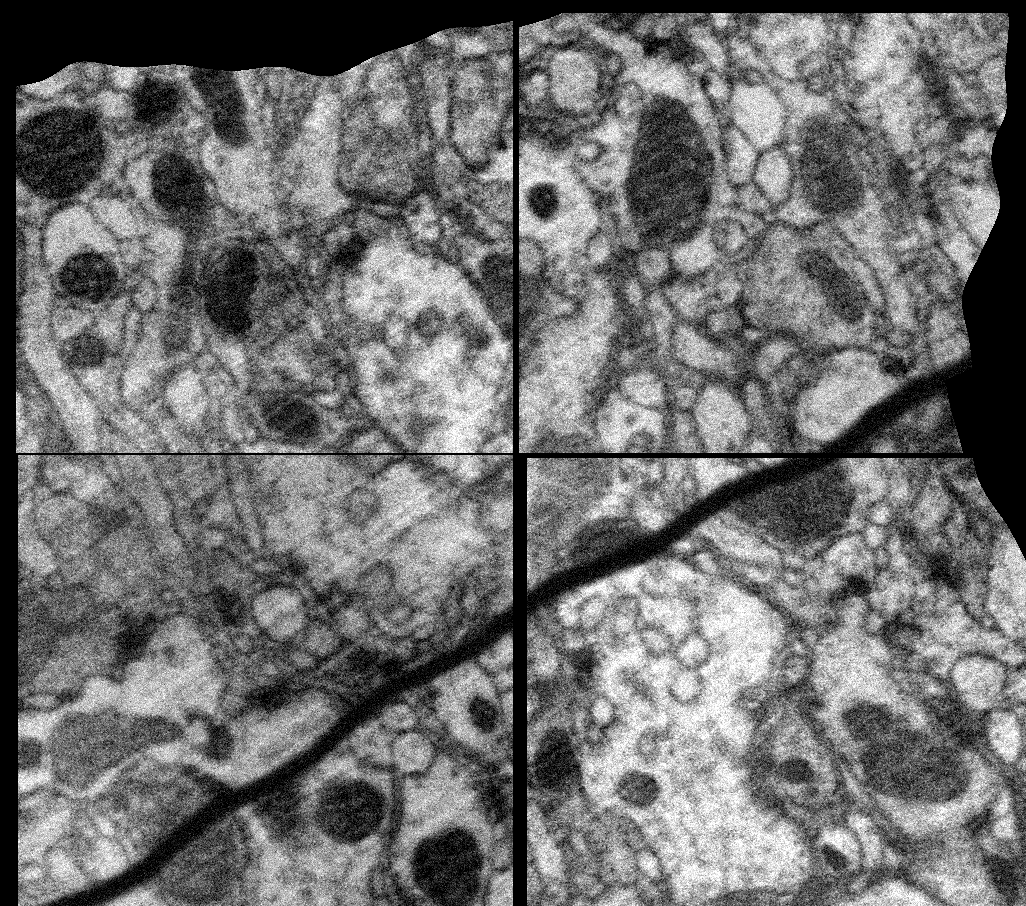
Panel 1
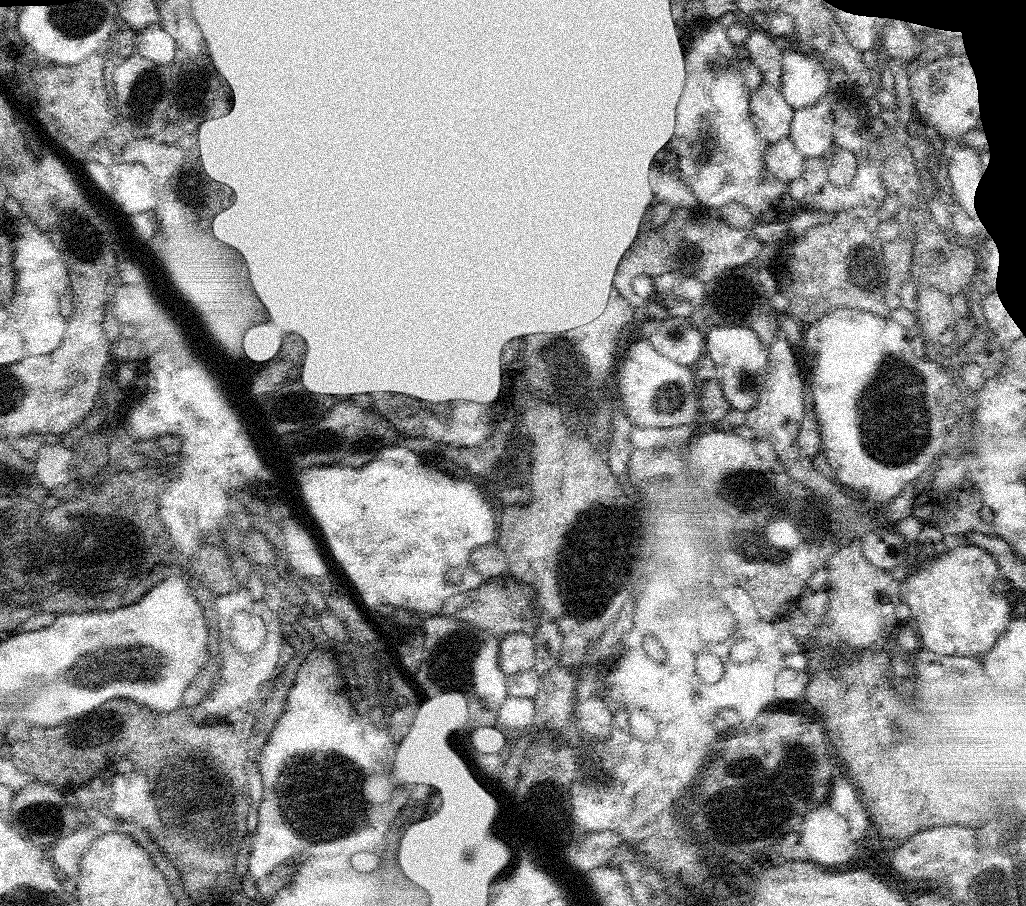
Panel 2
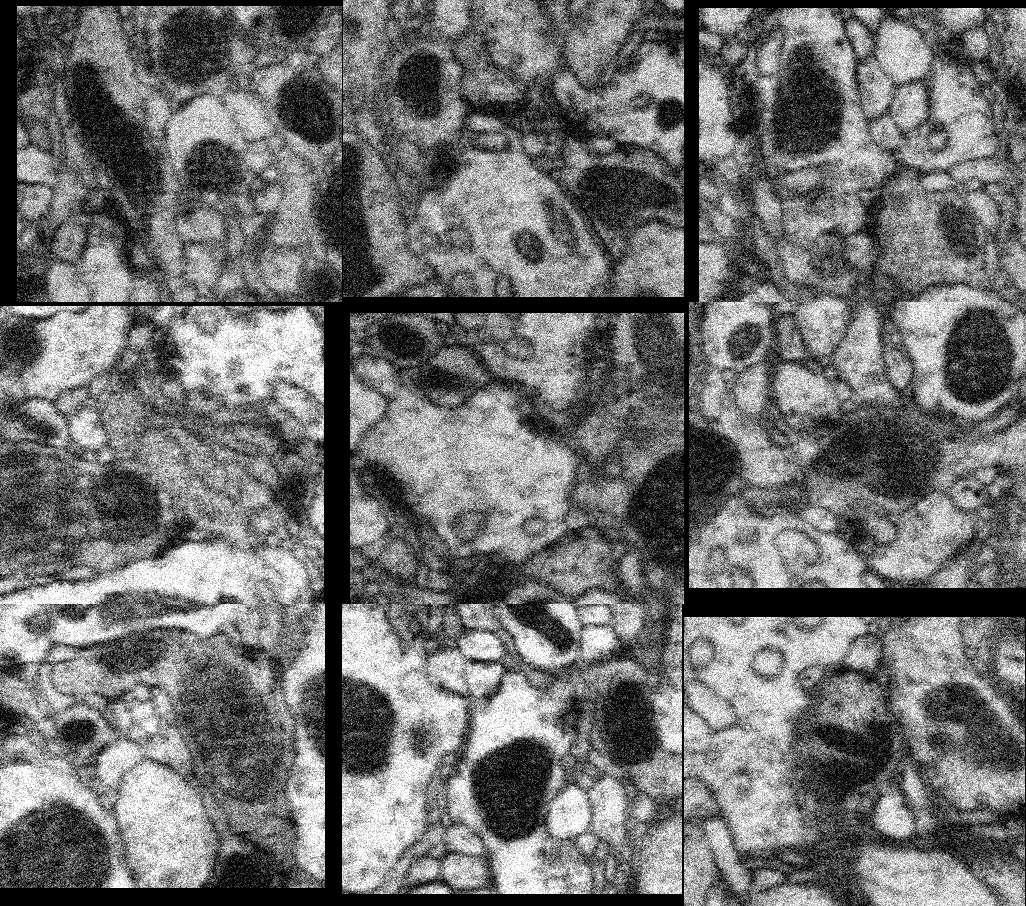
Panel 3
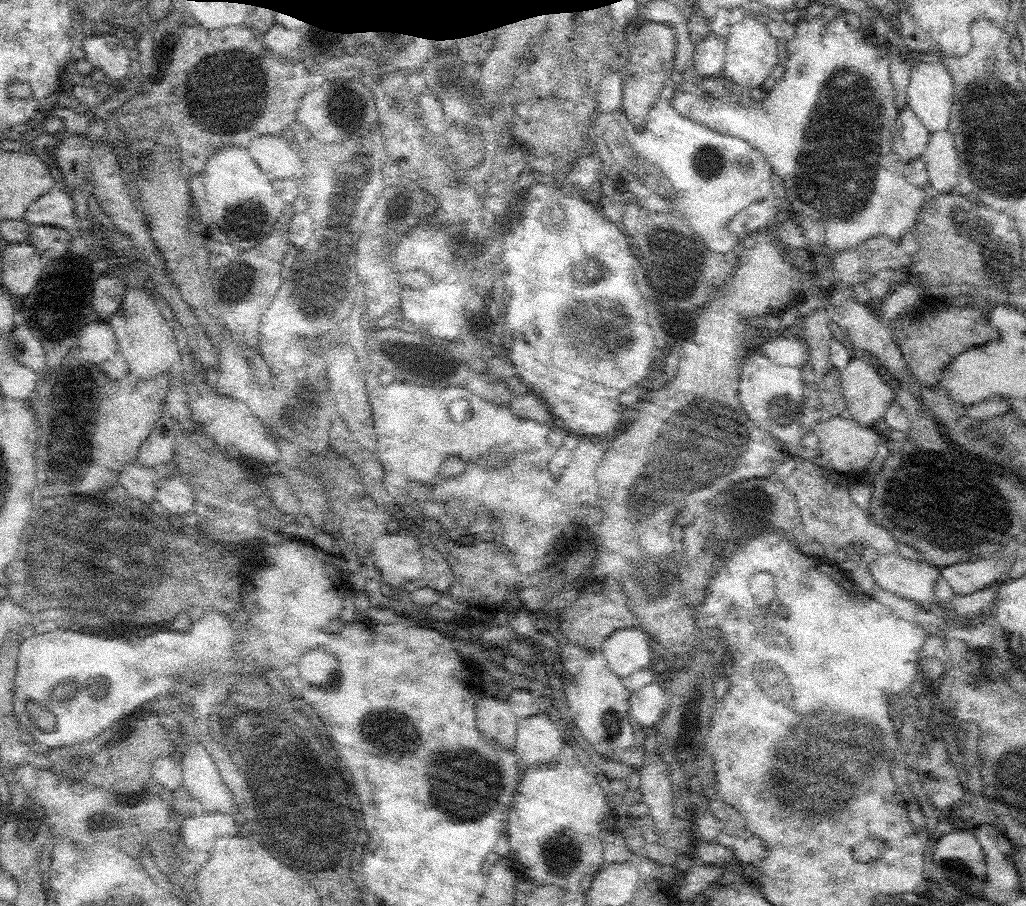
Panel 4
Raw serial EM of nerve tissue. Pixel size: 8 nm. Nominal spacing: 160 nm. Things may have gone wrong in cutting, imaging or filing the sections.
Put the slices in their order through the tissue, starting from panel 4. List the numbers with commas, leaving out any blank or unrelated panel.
4, 1, 3, 2

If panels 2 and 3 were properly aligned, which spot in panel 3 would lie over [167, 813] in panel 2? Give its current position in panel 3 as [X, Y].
[200, 736]

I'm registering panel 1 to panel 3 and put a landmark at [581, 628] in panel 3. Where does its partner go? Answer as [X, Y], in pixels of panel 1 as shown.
[503, 688]

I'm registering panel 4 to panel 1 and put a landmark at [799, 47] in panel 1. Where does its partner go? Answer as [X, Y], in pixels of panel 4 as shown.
[981, 25]

